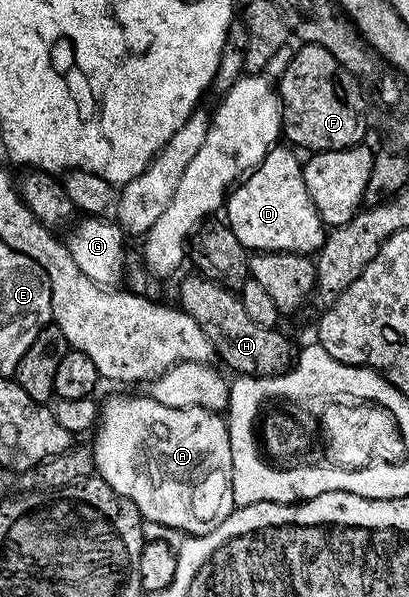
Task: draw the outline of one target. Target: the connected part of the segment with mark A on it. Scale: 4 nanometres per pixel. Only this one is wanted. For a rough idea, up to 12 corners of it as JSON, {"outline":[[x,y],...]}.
{"outline":[[102,402],[95,473],[183,535],[235,510],[226,420]]}

